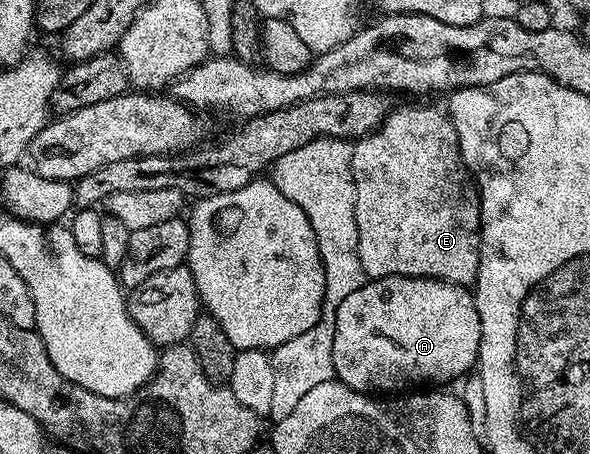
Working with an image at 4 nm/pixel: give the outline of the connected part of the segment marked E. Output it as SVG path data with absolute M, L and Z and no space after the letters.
M404 105L401 109L393 108L385 117L384 121L366 137L361 137L352 146L352 174L354 175L354 187L356 188L356 198L354 199L354 219L358 223L358 259L362 263L362 271L365 278L375 279L378 277L437 277L439 281L453 281L456 285L465 287L475 286L476 276L480 270L480 190L474 184L474 178L468 172L464 162L460 159L460 148L458 147L458 135L454 131L454 123L448 118L447 112L443 108L435 109L432 105Z

